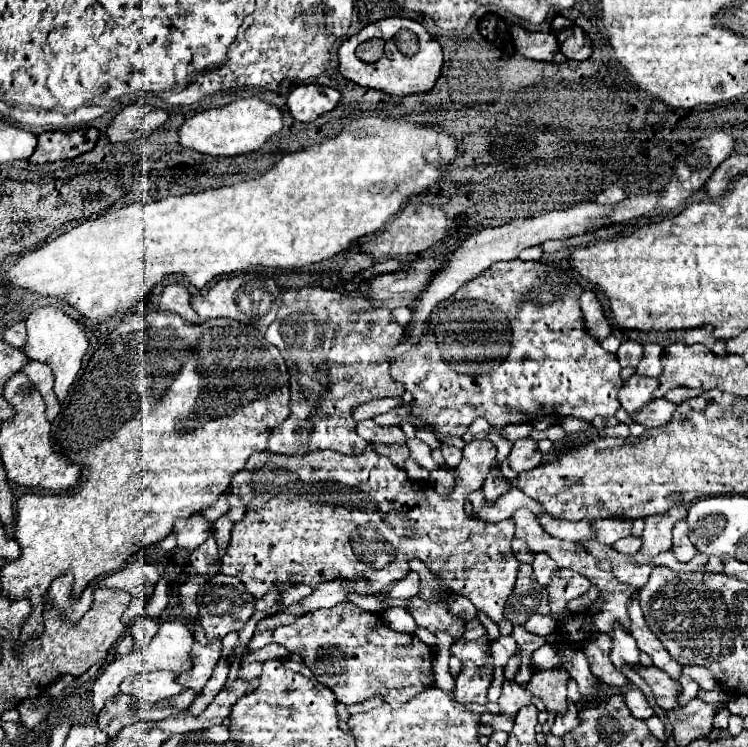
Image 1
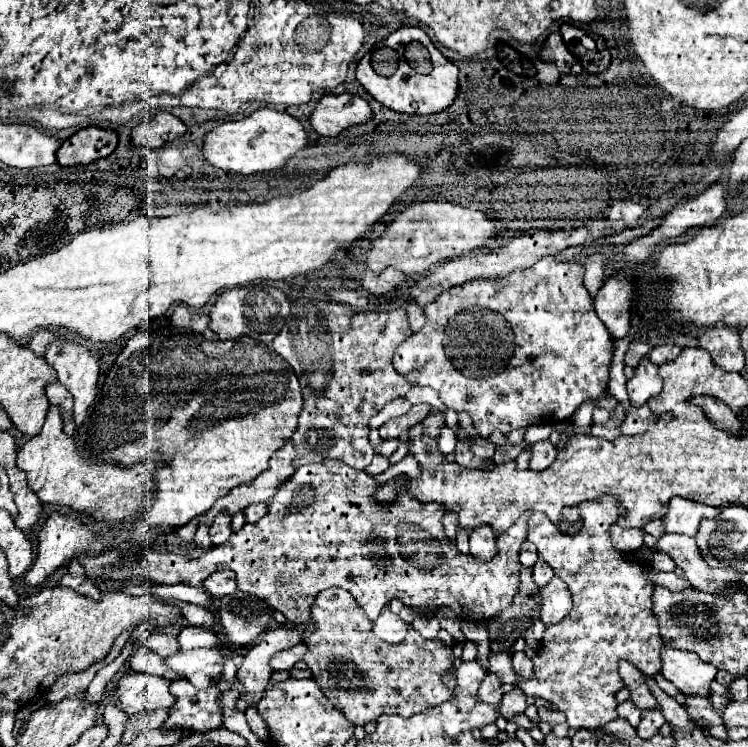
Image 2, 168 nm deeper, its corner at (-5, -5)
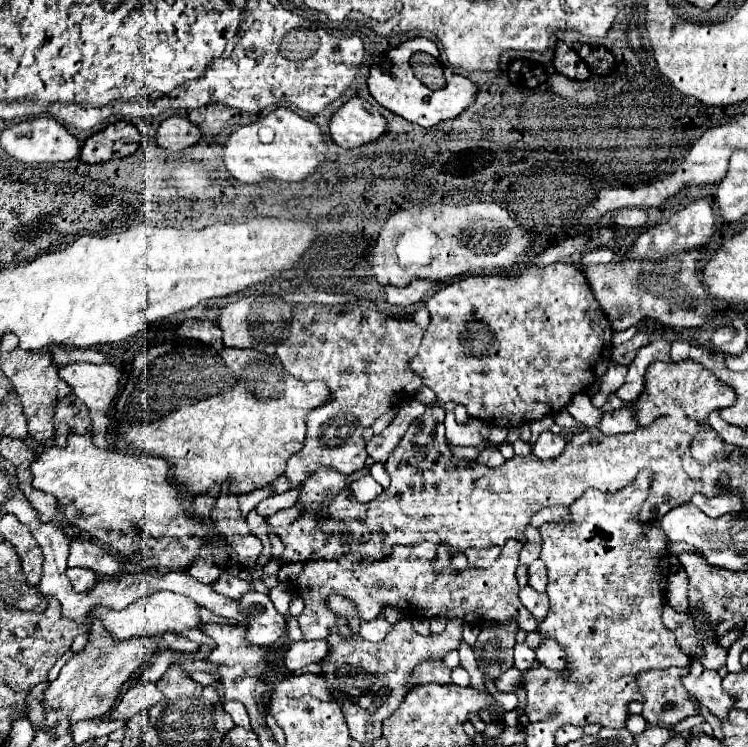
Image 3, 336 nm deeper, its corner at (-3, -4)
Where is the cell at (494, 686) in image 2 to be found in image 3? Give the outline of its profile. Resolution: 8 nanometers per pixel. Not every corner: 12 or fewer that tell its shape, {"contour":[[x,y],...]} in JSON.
{"contour":[[507,669],[495,683],[499,691],[523,687],[523,673]]}

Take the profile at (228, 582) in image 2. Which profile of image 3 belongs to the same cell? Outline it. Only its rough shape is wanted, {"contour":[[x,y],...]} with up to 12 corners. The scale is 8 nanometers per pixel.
{"contour":[[221,573],[213,589],[229,599],[241,599],[251,583]]}

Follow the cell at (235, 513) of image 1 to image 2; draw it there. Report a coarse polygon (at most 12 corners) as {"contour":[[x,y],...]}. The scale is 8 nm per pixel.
{"contour":[[251,504],[243,510],[247,522],[265,516],[267,504]]}

